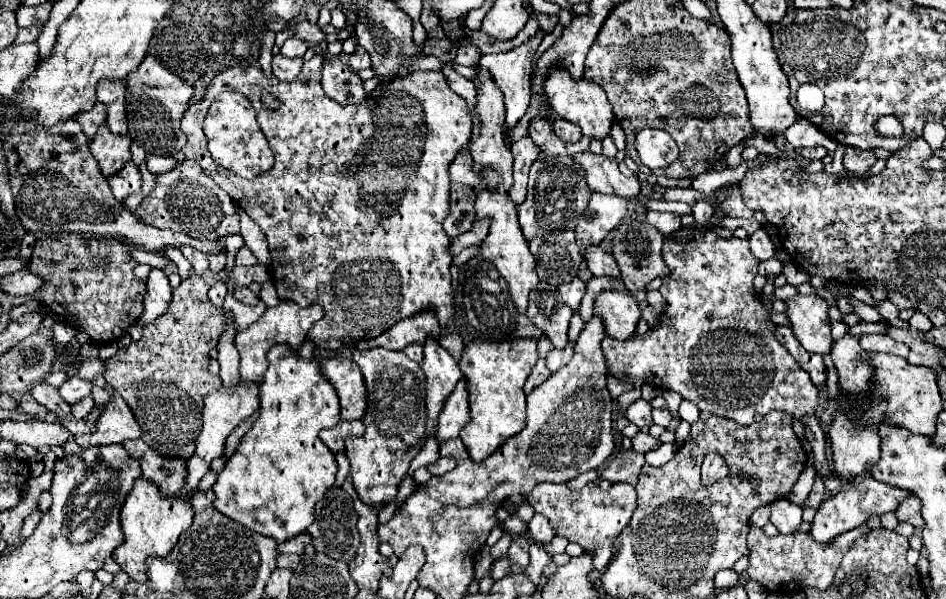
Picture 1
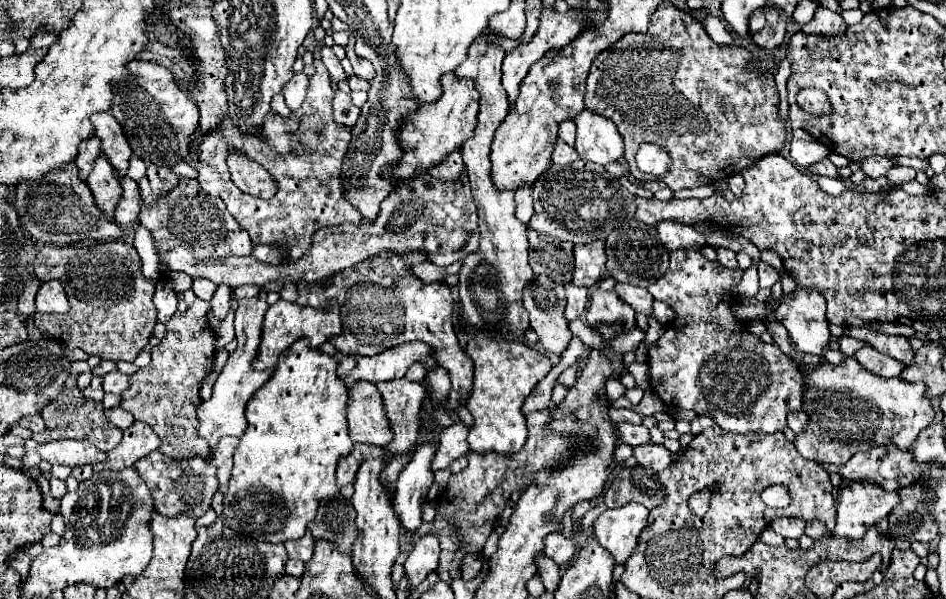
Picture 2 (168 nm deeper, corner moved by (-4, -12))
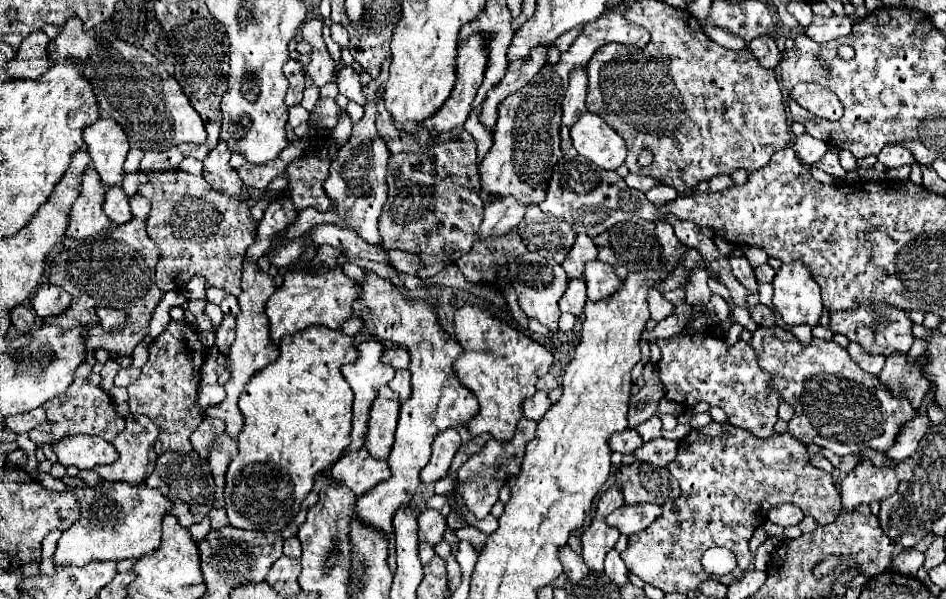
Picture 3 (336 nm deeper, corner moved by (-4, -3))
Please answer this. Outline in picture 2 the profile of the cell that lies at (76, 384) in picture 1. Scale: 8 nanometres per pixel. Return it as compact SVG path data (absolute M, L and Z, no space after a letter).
M93 377L91 383L89 383L89 387L83 389L83 395L85 395L85 399L97 399L97 401L101 401L103 395L105 395L103 387L101 387L101 377Z

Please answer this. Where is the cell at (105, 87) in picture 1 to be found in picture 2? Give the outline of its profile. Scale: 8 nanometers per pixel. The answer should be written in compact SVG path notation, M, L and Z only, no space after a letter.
M109 111L95 113L91 117L91 123L95 127L95 135L101 139L103 155L107 155L107 159L113 163L113 167L119 171L119 175L125 177L125 173L129 169L131 147L121 131L121 125L117 125L117 119Z

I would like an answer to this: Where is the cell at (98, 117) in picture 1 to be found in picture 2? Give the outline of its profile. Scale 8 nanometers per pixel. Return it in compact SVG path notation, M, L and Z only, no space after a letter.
M95 135L87 137L87 139L81 143L81 149L79 149L77 157L75 157L75 163L77 163L77 167L79 167L81 179L91 173L93 161L95 161L99 155L101 155L101 143L97 141Z

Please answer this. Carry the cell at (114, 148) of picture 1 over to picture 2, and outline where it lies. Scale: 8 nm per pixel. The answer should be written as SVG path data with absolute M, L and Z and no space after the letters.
M105 155L97 157L93 171L87 177L87 183L97 199L97 205L105 211L109 219L113 219L117 201L121 199L121 177Z

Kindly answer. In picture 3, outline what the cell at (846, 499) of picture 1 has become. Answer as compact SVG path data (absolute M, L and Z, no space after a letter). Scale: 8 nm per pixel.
M861 460L853 472L841 482L841 500L845 510L853 510L859 504L881 502L889 498L899 486L893 468L873 468L869 460Z

